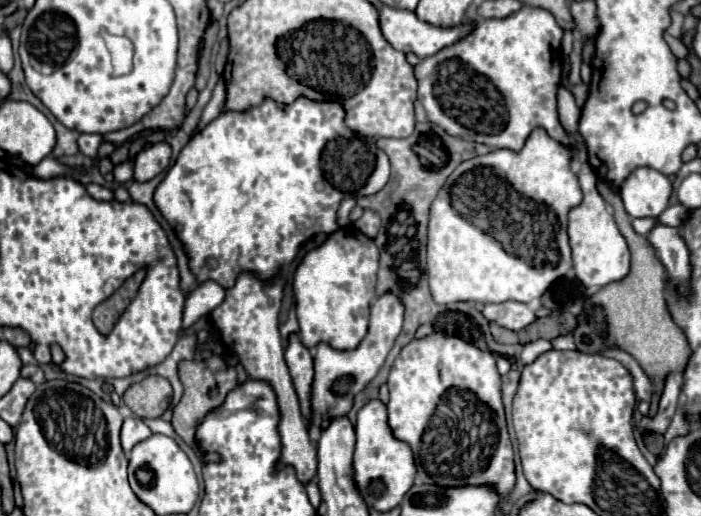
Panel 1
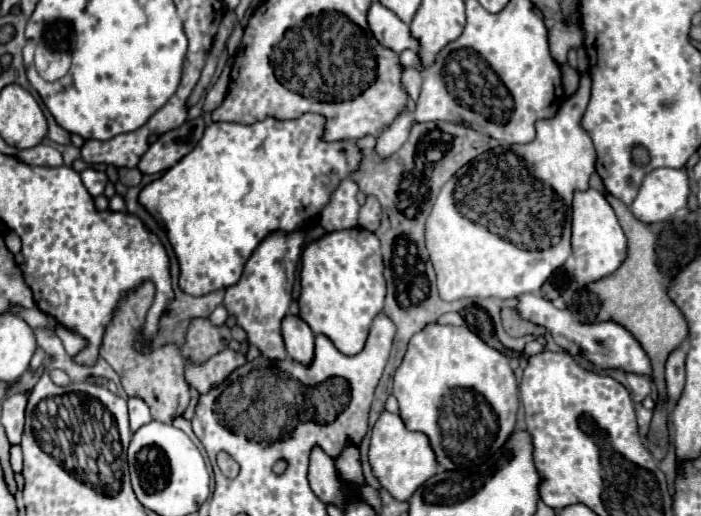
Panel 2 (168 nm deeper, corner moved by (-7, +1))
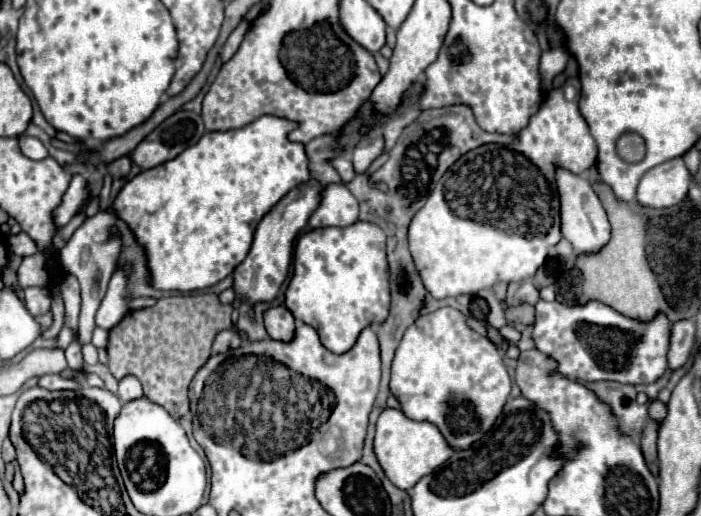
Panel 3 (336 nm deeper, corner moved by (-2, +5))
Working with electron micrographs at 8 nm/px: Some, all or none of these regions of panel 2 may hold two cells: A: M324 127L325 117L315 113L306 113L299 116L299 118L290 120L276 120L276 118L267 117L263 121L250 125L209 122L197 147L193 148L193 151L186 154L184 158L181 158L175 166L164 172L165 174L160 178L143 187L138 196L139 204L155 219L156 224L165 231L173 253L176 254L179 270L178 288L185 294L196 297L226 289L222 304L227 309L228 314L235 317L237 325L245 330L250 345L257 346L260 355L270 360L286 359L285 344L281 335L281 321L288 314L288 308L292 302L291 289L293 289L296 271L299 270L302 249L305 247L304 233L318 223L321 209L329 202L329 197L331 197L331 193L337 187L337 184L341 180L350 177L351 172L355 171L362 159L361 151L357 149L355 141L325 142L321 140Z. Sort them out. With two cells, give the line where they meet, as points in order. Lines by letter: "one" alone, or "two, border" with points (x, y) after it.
A: two, border (304, 232), (301, 229), (272, 231), (250, 254), (237, 281), (225, 288)

